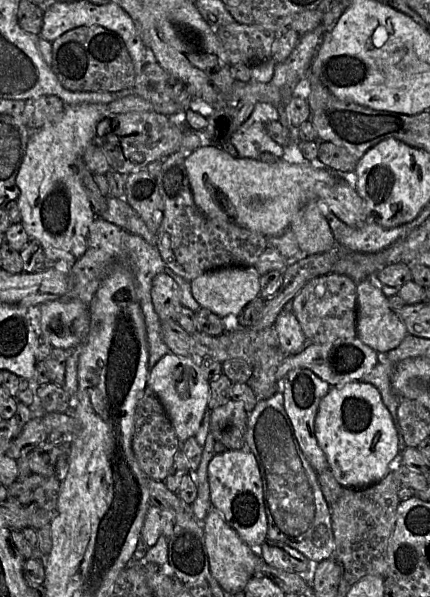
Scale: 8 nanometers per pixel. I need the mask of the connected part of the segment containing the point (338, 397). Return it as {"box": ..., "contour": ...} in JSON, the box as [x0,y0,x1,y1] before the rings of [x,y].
{"box":[315,381,400,489],"contour":[[[363,381],[331,387],[319,404],[315,435],[329,470],[346,489],[363,489],[379,482],[400,456],[398,431],[391,414],[378,389]]]}

